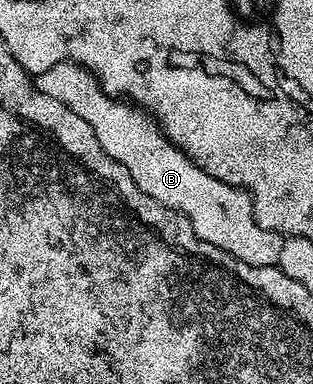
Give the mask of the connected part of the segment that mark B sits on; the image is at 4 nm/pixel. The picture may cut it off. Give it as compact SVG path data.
M72 60L37 73L33 81L40 94L48 94L48 98L64 102L72 114L80 114L80 118L92 126L106 153L132 174L133 184L148 194L148 198L156 198L156 202L188 218L188 222L192 222L192 230L196 230L204 242L212 242L212 246L232 254L232 258L240 262L248 262L248 266L253 268L277 265L284 237L281 232L264 230L264 226L256 222L249 192L228 182L220 182L220 178L212 178L212 174L192 162L177 144L168 139L149 112L125 99L110 96L87 68Z

